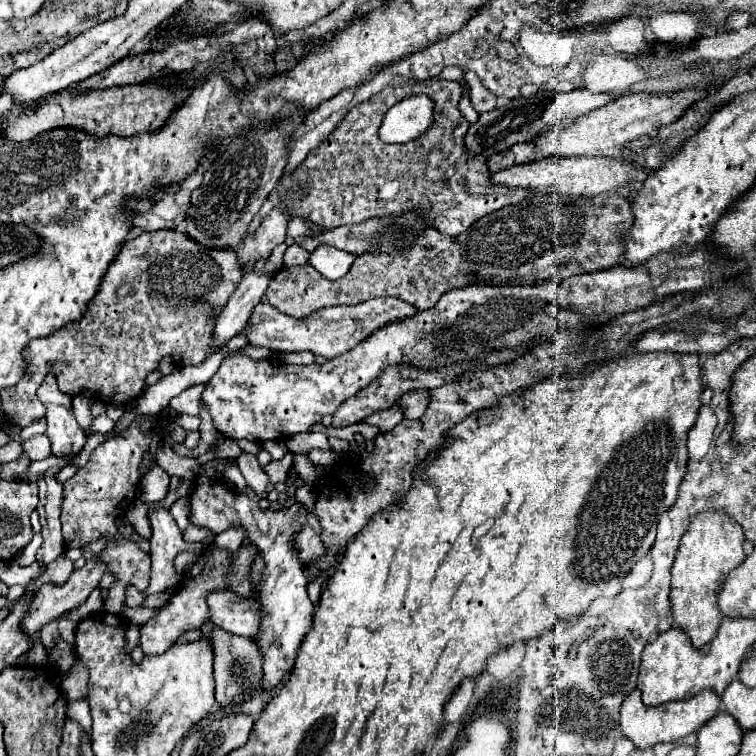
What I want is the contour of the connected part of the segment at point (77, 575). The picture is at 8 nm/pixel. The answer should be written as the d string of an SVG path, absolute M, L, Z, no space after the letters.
M92 558L86 562L86 566L82 570L74 570L70 580L64 586L44 584L36 592L32 608L28 610L28 616L24 618L24 630L32 638L36 638L38 630L44 624L78 608L88 598L88 594L98 586L104 572L106 572L104 564L100 564L100 560L96 560L96 558Z

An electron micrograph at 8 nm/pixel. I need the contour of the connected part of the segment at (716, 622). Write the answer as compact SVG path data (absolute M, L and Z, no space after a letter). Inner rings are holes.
M706 510L692 518L688 530L680 540L676 560L672 564L672 614L676 626L680 626L694 646L708 644L722 622L718 608L718 592L726 574L744 560L744 530L724 510Z

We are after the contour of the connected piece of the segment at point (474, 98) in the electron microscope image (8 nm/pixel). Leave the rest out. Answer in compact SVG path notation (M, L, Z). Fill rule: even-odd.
M472 72L466 74L466 80L470 84L470 102L474 106L474 110L478 114L484 114L484 112L490 112L496 108L496 96L490 94L482 84L480 84L480 78L472 78Z

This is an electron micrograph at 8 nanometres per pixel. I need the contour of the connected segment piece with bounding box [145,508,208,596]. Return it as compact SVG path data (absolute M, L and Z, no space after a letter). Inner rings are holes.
M158 508L150 516L152 524L152 538L150 538L150 558L152 558L152 574L146 595L177 589L180 576L174 572L174 558L178 552L185 550L203 551L208 544L203 542L188 543L182 540L182 532L176 526L174 518L168 510Z

